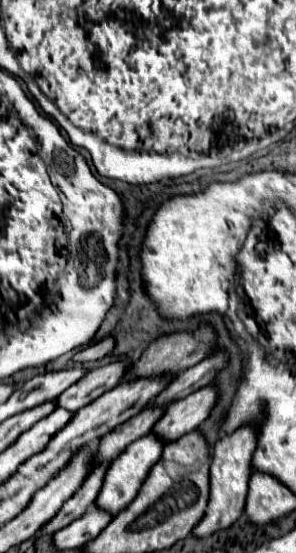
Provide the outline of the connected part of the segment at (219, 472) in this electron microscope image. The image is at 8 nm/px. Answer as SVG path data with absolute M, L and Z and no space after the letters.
M247 423L235 429L233 433L223 435L215 449L213 449L213 463L211 463L211 495L209 495L209 507L201 523L193 529L193 535L207 537L219 529L229 527L233 521L237 521L245 509L247 491L249 491L249 477L253 473L253 453L257 449L257 437L259 437L259 425Z

